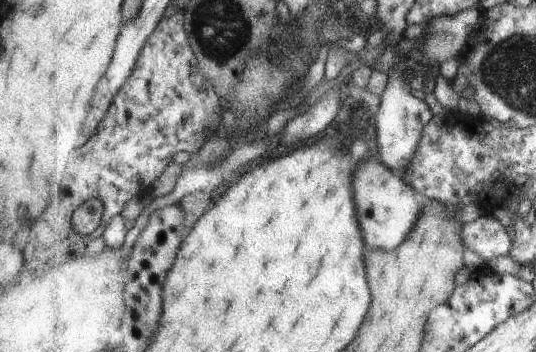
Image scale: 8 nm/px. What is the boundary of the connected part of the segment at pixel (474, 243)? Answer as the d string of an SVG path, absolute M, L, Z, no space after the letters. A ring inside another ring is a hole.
M482 215L463 228L463 241L467 248L482 258L484 263L500 256L509 256L513 237L494 216Z

